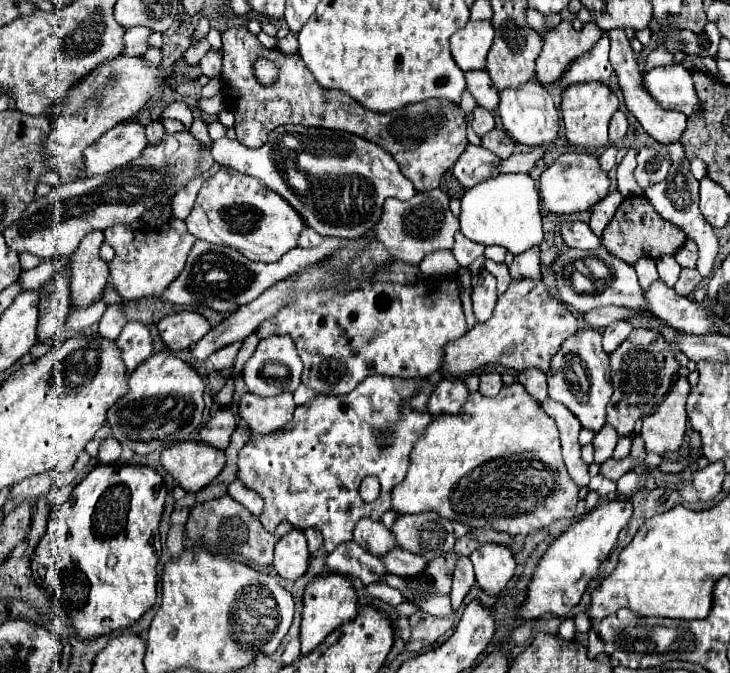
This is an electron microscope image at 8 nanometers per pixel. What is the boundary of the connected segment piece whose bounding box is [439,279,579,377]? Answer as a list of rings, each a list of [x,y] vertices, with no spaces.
[[[531,279],[511,281],[509,289],[499,295],[493,317],[485,323],[477,323],[461,339],[445,347],[439,371],[449,377],[461,377],[489,363],[497,363],[517,373],[527,371],[529,367],[537,367],[547,373],[555,351],[567,337],[575,335],[577,329],[579,325],[575,315],[565,307],[565,303],[551,297],[543,283],[535,283]]]

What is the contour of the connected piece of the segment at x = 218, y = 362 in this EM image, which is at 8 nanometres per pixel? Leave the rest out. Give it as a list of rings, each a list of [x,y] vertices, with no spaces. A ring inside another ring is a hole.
[[[231,343],[231,345],[215,351],[215,353],[209,357],[211,367],[213,367],[215,371],[223,371],[223,369],[233,367],[233,361],[235,361],[235,355],[237,355],[239,347],[241,347],[241,343]]]

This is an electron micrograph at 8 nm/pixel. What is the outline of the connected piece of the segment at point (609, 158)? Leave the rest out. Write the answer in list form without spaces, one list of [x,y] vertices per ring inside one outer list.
[[[609,145],[609,147],[601,153],[599,165],[601,165],[601,169],[603,169],[605,173],[609,173],[609,171],[615,167],[615,155],[617,155],[617,147],[615,147],[615,145]]]

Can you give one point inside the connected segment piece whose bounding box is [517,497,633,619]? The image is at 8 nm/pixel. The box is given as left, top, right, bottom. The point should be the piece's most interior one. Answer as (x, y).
(564, 573)

